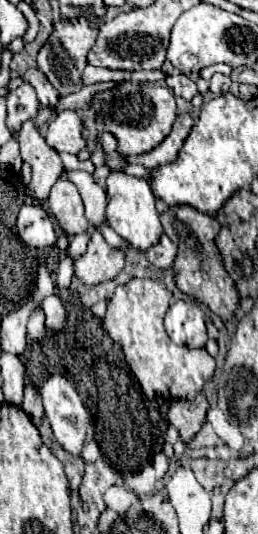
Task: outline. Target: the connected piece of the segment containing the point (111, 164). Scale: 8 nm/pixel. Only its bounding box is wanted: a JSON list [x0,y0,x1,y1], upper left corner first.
[97,132,163,250]

